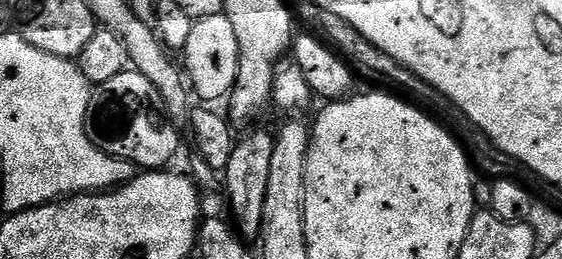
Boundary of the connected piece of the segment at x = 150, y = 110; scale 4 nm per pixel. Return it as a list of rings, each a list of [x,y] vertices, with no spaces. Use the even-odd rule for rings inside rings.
[[[126,69],[119,77],[100,84],[92,92],[85,128],[89,139],[111,157],[131,162],[137,169],[165,169],[181,147],[182,132],[165,111],[159,89],[143,73]]]

